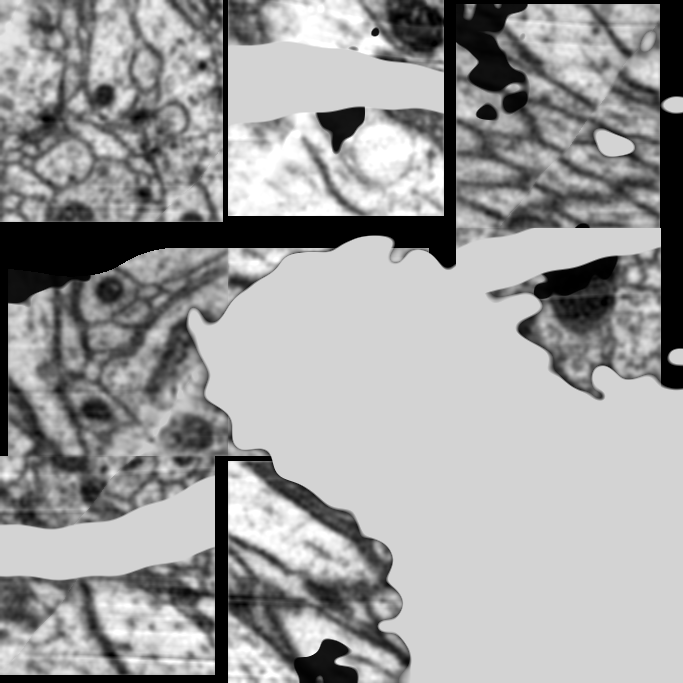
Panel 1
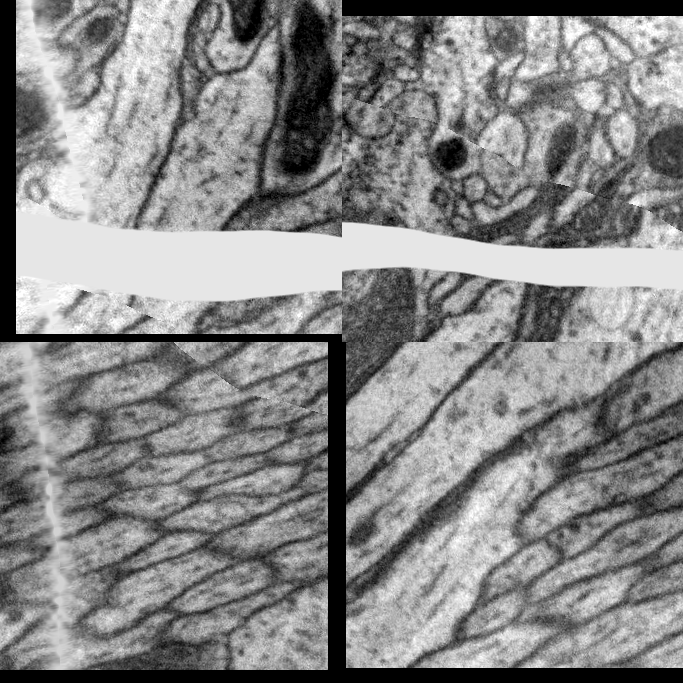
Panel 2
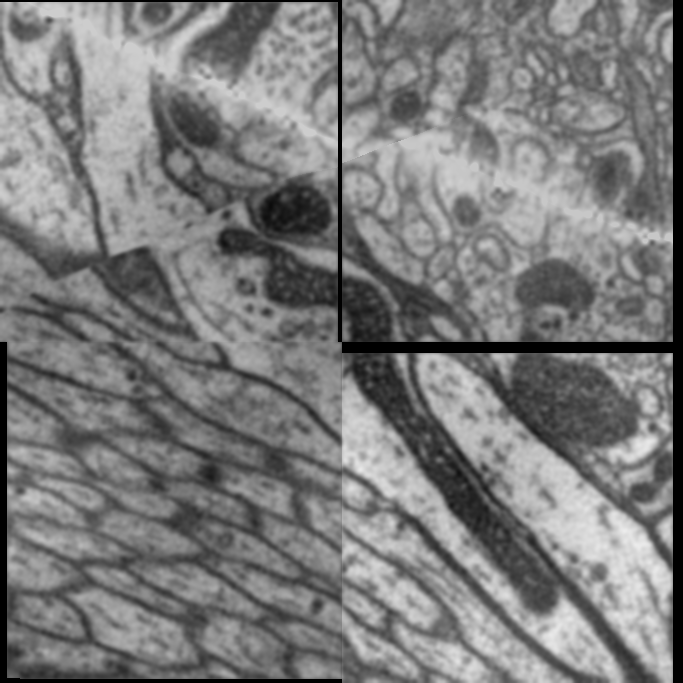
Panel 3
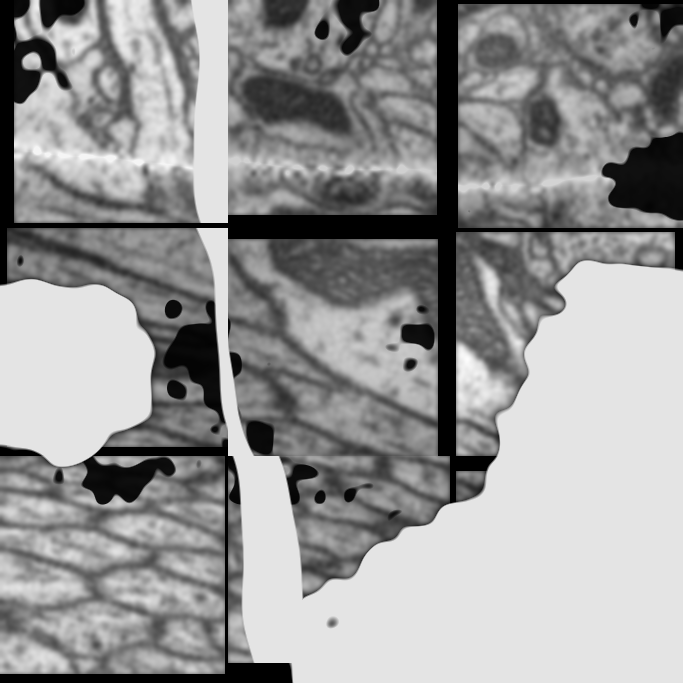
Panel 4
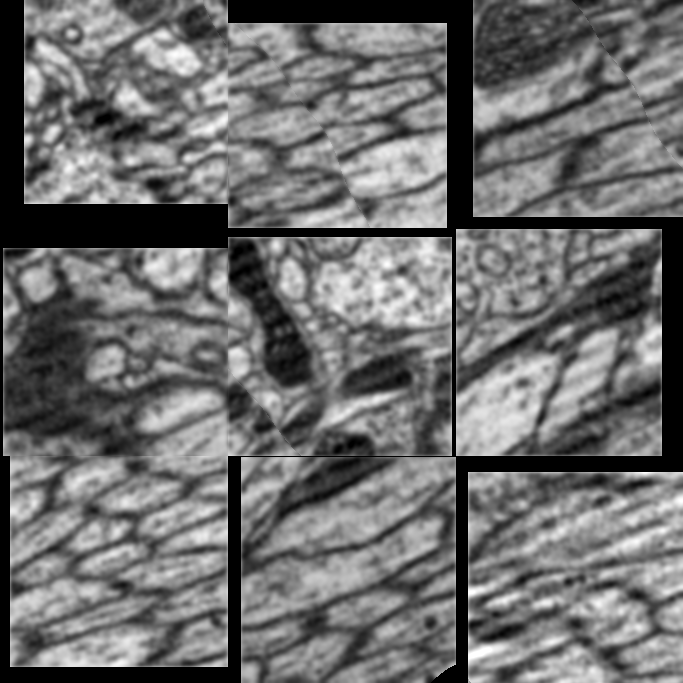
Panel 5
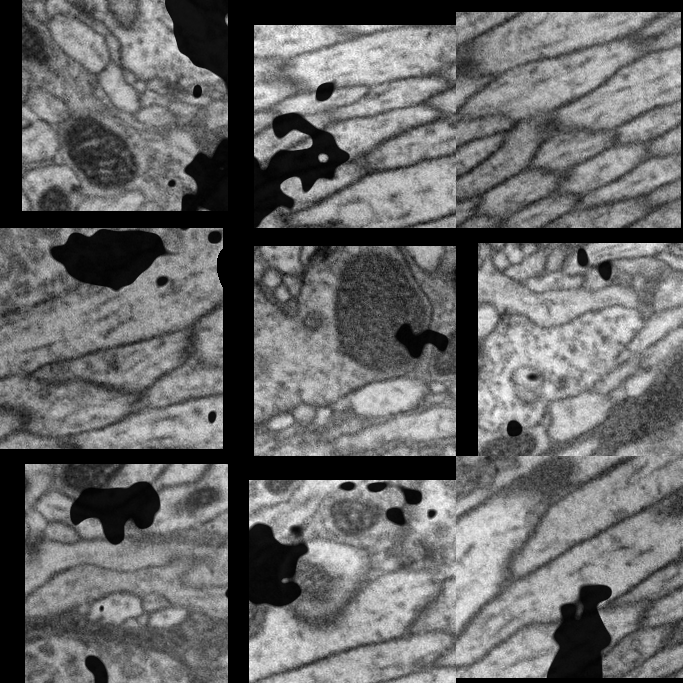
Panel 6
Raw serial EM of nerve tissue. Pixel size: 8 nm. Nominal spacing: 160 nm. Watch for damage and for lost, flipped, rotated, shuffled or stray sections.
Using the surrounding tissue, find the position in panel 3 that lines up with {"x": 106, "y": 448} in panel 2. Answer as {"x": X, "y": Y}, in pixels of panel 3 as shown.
{"x": 127, "y": 453}

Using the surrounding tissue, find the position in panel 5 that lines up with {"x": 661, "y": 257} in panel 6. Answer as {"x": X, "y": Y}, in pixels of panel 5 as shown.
{"x": 186, "y": 156}

